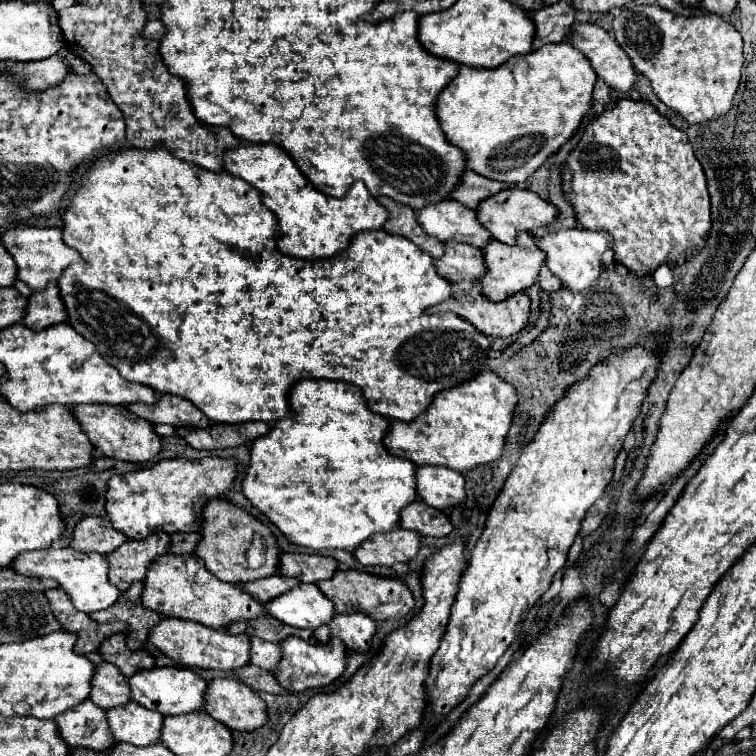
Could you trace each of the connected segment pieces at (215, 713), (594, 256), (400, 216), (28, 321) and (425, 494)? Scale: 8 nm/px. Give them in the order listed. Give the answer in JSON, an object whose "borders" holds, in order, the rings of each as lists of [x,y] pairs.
{"borders":[[[[233,677],[209,681],[205,711],[231,731],[255,731],[267,723],[267,703],[245,683]]],[[[579,225],[575,229],[551,231],[547,237],[537,239],[537,245],[547,253],[547,267],[551,269],[551,273],[557,275],[567,289],[581,293],[599,281],[599,275],[603,271],[603,253],[613,247],[613,239],[609,237],[609,233],[587,231]]],[[[377,197],[377,201],[381,205],[387,207],[389,211],[389,219],[385,223],[385,231],[391,235],[403,235],[407,239],[411,239],[417,247],[421,247],[423,251],[427,251],[433,259],[439,259],[441,253],[445,253],[445,247],[441,241],[429,237],[421,225],[417,223],[415,211],[409,209],[407,205],[397,205],[397,201],[389,201],[389,197]]],[[[57,283],[47,285],[45,291],[33,293],[29,297],[29,307],[23,317],[23,325],[41,331],[51,325],[65,321],[65,305],[61,301],[61,291]]],[[[417,467],[417,495],[435,509],[451,509],[465,501],[465,479],[453,469]]]]}

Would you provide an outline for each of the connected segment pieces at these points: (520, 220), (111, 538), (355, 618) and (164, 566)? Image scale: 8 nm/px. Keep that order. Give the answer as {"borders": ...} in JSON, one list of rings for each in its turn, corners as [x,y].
{"borders":[[[[517,187],[517,189],[501,191],[493,197],[487,197],[485,201],[481,201],[481,205],[477,209],[477,215],[479,215],[481,225],[485,229],[489,229],[489,233],[497,241],[503,241],[507,245],[515,245],[519,231],[533,231],[537,227],[553,225],[559,217],[559,209],[553,203],[549,203],[547,199],[541,199],[537,193]]],[[[85,517],[73,531],[71,547],[77,551],[95,551],[101,555],[113,553],[113,549],[121,547],[127,537],[113,529],[109,517]]],[[[343,613],[335,615],[335,625],[339,627],[339,637],[345,641],[349,651],[369,653],[375,635],[375,621],[363,613]]],[[[167,553],[157,557],[147,571],[141,601],[147,609],[157,611],[163,617],[191,619],[211,629],[225,629],[235,621],[253,621],[269,615],[265,603],[257,601],[249,593],[243,593],[243,589],[217,579],[195,555]]]]}

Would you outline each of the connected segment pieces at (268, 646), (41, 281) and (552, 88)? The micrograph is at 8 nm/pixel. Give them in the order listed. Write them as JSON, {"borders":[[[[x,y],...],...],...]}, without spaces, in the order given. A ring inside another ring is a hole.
{"borders":[[[[251,637],[251,663],[253,665],[257,665],[265,671],[273,671],[273,669],[277,669],[279,659],[281,659],[279,645],[261,641],[259,637]]],[[[15,227],[9,229],[3,237],[1,243],[5,245],[5,249],[13,255],[15,263],[17,263],[17,279],[25,281],[33,291],[41,291],[45,289],[45,285],[49,281],[57,281],[63,273],[65,267],[69,267],[71,263],[79,263],[81,255],[67,247],[63,241],[63,231],[61,229],[49,229],[49,227]]],[[[561,41],[543,45],[529,55],[515,55],[495,69],[461,65],[459,75],[437,97],[437,117],[445,137],[467,153],[469,169],[495,181],[523,183],[549,159],[549,155],[553,155],[579,131],[583,117],[591,109],[595,83],[597,75],[593,73],[589,59],[577,53],[577,49],[573,49],[567,41]]]]}

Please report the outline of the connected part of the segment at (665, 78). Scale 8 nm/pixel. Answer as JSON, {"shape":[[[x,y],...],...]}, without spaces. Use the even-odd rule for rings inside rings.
{"shape":[[[629,3],[613,19],[613,31],[633,67],[651,81],[657,97],[683,115],[689,125],[725,117],[731,109],[745,61],[743,39],[719,15],[683,17],[659,5]]]}

